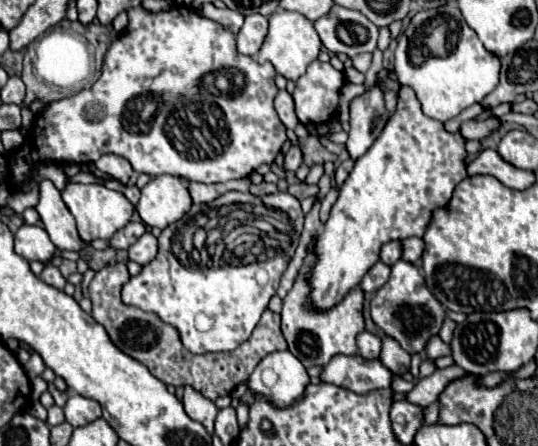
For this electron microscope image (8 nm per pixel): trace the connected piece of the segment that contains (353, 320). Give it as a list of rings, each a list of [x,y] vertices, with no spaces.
[[[312,248],[308,250],[308,256],[304,260],[304,266],[300,270],[300,276],[294,282],[294,288],[290,294],[284,298],[282,306],[282,332],[288,342],[288,350],[306,366],[326,366],[332,356],[336,354],[346,354],[354,356],[358,352],[356,346],[356,334],[364,330],[364,318],[362,318],[362,302],[364,294],[360,288],[354,288],[340,304],[336,304],[332,310],[326,312],[316,312],[306,308],[306,296],[308,296],[308,272],[314,264],[314,254]]]

